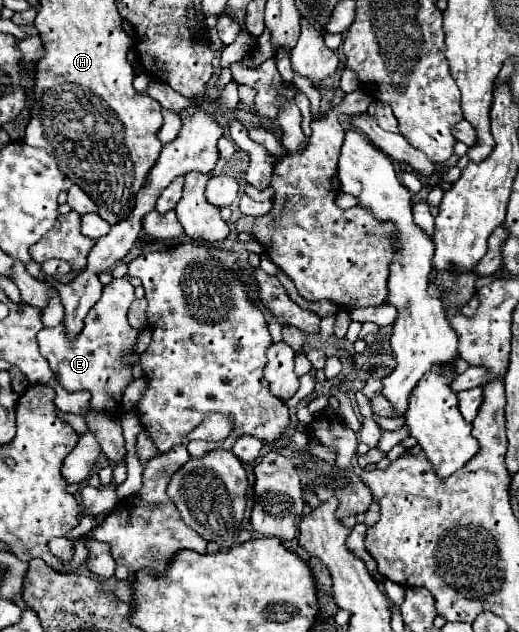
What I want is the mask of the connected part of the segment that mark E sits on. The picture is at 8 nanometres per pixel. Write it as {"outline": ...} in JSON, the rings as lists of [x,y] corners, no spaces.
{"outline":[[[127,277],[115,279],[105,285],[101,299],[87,313],[85,327],[75,341],[69,341],[63,325],[53,329],[41,329],[37,333],[37,343],[41,355],[49,361],[53,373],[57,373],[57,381],[67,391],[89,391],[91,393],[91,409],[103,411],[107,415],[115,415],[121,409],[121,393],[133,381],[129,365],[121,363],[123,353],[133,353],[139,331],[135,331],[127,321],[127,309],[133,303],[133,285]]]}

